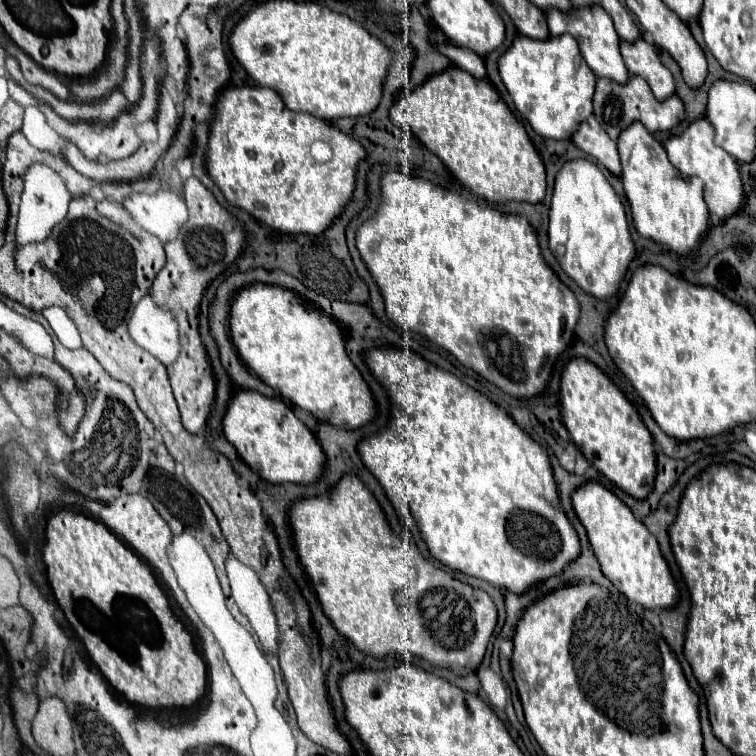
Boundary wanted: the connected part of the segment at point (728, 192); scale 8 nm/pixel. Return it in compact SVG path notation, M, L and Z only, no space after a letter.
M706 118L692 122L680 136L672 136L664 144L664 148L668 152L670 162L680 170L682 176L698 176L704 180L706 184L704 198L706 198L710 214L716 220L726 220L742 210L744 188L742 188L740 172L738 172L738 162L714 144L714 126Z

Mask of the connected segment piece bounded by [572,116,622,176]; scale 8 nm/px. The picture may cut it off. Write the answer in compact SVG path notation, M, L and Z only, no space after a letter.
M590 116L586 122L582 122L578 126L578 130L572 136L572 142L580 150L590 154L592 158L600 160L600 164L606 166L614 176L620 176L622 166L620 166L620 156L618 156L616 142L610 140L610 136L604 132L602 126L598 128L598 122L596 122L594 116Z

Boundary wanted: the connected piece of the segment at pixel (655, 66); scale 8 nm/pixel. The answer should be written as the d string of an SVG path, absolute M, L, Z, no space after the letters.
M638 40L638 44L620 42L620 50L630 74L642 76L648 82L650 90L654 92L656 100L666 100L668 96L676 94L674 78L670 70L660 62L656 48L650 42L646 40Z

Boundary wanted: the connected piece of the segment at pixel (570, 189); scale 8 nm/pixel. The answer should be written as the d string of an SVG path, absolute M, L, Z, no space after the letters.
M570 160L556 174L550 206L550 250L562 270L588 294L612 298L636 254L626 212L600 168L590 160Z

